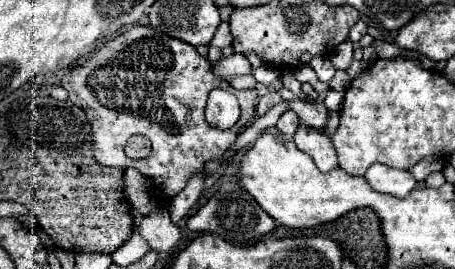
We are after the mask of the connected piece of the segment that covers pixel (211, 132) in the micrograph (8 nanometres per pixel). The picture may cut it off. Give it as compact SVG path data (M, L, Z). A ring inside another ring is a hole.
M133 26L109 40L83 66L71 68L63 76L61 86L69 92L69 102L83 108L93 126L97 162L117 168L133 166L143 176L155 180L157 194L167 196L179 194L191 174L199 172L205 162L221 158L237 138L237 130L251 120L257 106L255 88L235 90L223 84L213 76L211 64L193 46L169 38L153 26ZM213 88L227 88L239 100L241 118L229 130L209 126L203 116L207 96ZM135 134L151 140L151 156L141 160L125 156L125 144Z

